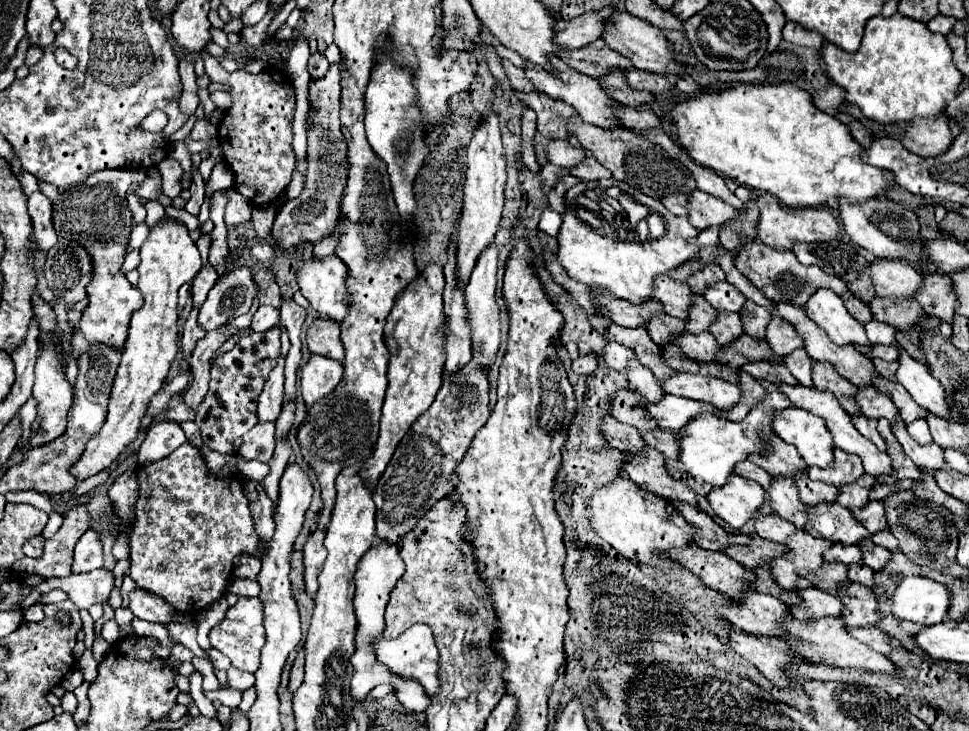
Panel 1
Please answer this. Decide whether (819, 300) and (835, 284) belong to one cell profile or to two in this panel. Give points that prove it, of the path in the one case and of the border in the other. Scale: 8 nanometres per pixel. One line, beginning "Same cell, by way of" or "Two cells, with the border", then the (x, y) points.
Two cells, with the border (803, 307), (816, 289), (826, 288), (834, 291), (844, 301), (848, 313), (858, 323), (864, 325)

